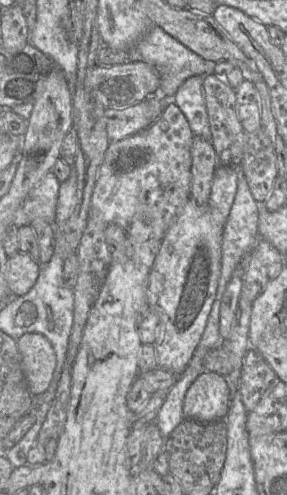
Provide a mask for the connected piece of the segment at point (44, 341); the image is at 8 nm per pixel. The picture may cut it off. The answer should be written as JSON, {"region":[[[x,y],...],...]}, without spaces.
{"region":[[[26,333],[17,340],[21,365],[33,396],[44,393],[56,368],[56,353],[50,341],[41,333]]]}

